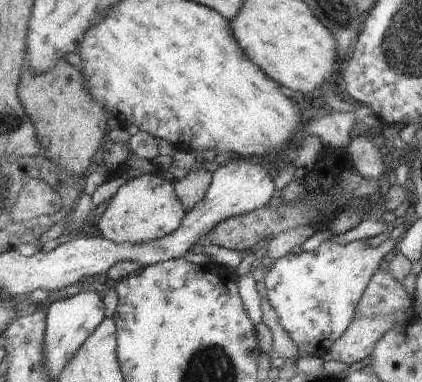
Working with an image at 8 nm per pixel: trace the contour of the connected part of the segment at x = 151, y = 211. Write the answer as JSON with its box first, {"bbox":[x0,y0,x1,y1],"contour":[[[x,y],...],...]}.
{"bbox":[95,168,186,244],"contour":[[[156,168],[150,174],[131,178],[124,183],[95,223],[101,235],[116,244],[140,244],[173,233],[186,213],[176,196],[173,181],[163,178],[166,173],[167,170]]]}

